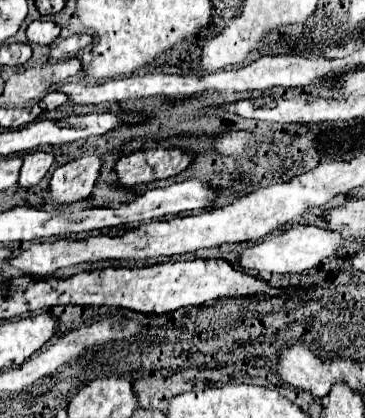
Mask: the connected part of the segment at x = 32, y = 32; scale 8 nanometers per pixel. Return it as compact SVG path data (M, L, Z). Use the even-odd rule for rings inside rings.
M35 20L27 26L27 38L33 44L51 44L57 40L61 32L61 26L51 22L51 20Z

